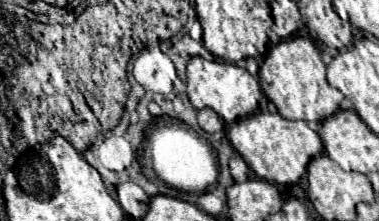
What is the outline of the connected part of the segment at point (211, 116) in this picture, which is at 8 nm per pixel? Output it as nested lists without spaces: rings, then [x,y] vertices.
[[[209,108],[197,112],[197,122],[199,122],[199,126],[201,126],[205,132],[209,132],[209,134],[213,134],[213,132],[217,132],[217,130],[223,130],[223,126],[225,126],[223,120],[219,118],[219,114],[217,114],[215,110],[209,110]]]

